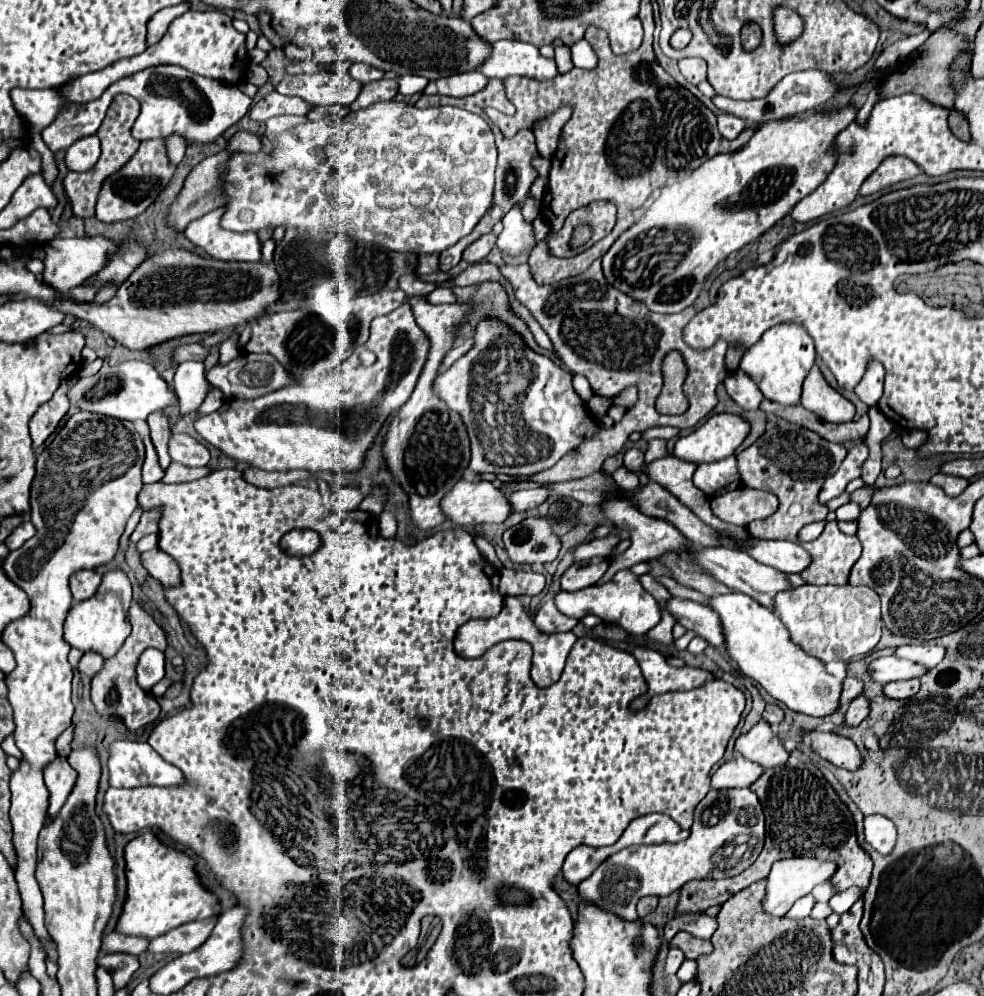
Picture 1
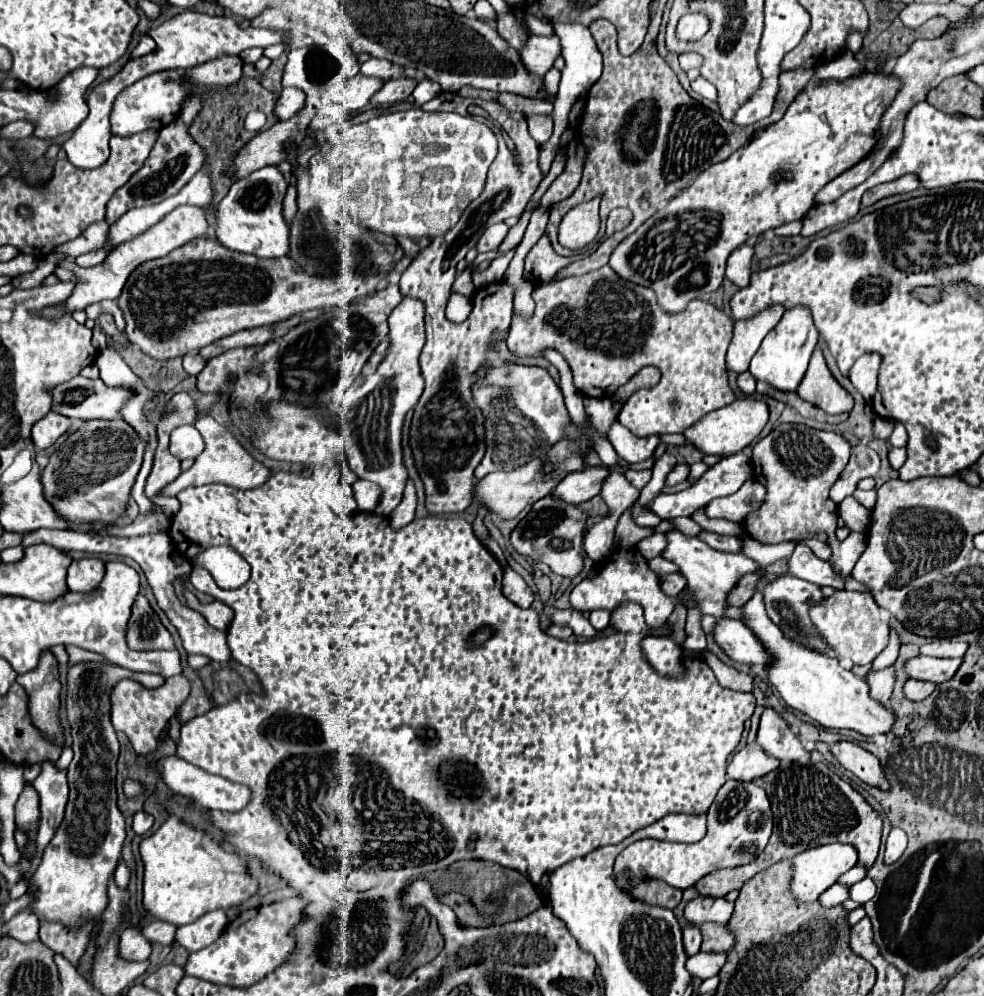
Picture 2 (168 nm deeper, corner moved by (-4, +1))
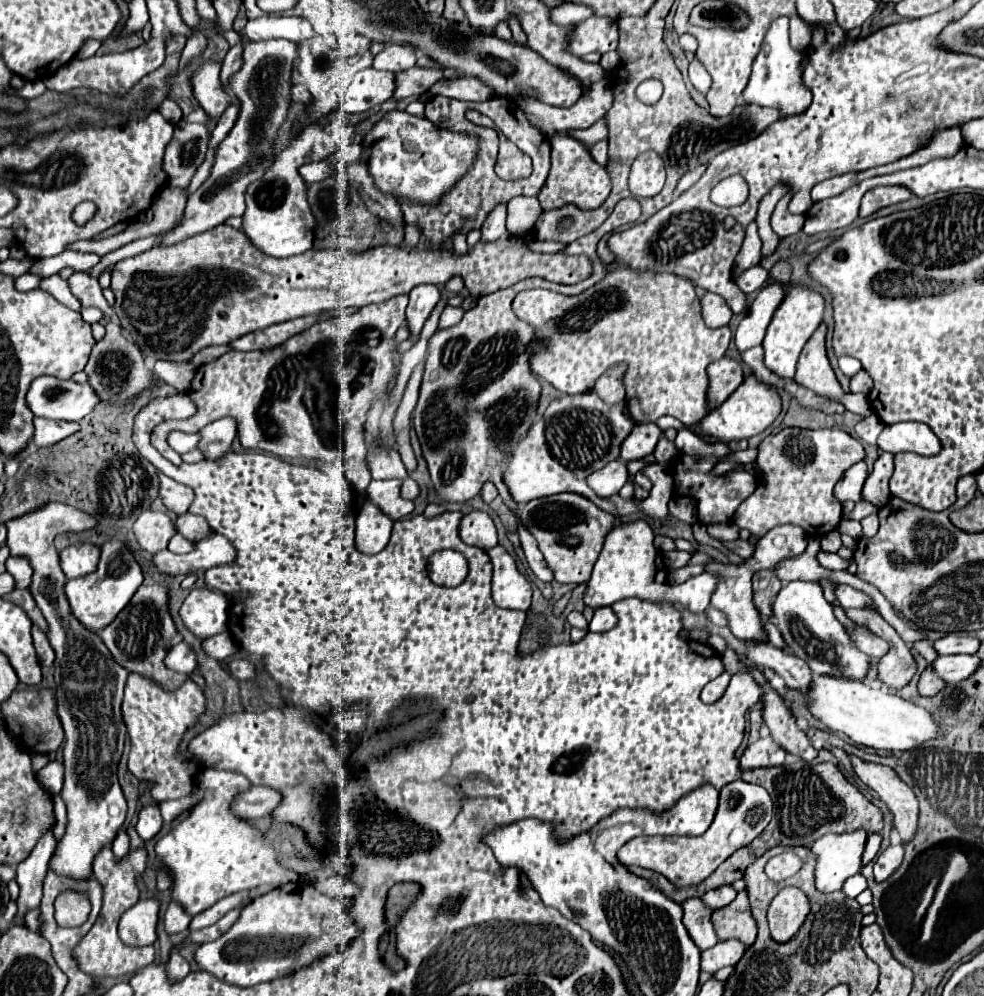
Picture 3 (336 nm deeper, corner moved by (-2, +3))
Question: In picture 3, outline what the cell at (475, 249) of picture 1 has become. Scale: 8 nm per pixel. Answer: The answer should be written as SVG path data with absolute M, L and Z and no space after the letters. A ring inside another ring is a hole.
M499 206L487 216L481 228L481 242L495 242L503 236L509 236L509 232L505 228L505 206Z

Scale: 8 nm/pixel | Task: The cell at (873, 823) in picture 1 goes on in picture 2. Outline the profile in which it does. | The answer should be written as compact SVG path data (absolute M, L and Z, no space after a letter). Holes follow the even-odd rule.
M893 828L885 846L885 864L897 862L907 848L907 834L901 828Z

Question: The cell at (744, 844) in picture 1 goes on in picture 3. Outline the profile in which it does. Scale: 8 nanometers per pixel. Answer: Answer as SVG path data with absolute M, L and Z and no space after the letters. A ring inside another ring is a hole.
M733 780L719 792L719 808L713 824L703 836L677 836L665 840L661 836L637 836L621 846L619 860L625 866L641 866L663 874L675 886L697 886L717 870L735 850L749 846L771 820L771 796L757 784Z

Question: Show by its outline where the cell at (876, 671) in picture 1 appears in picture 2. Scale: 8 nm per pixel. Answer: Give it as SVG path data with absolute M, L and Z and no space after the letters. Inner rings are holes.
M917 656L907 662L907 672L915 680L929 680L933 684L941 684L953 678L959 670L961 658L933 658L933 656Z

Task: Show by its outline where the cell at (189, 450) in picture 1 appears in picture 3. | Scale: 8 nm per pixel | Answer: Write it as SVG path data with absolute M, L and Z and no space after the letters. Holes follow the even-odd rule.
M179 430L169 434L169 446L179 454L193 450L197 446L197 442L199 442L199 434L185 434L185 432L179 432Z

